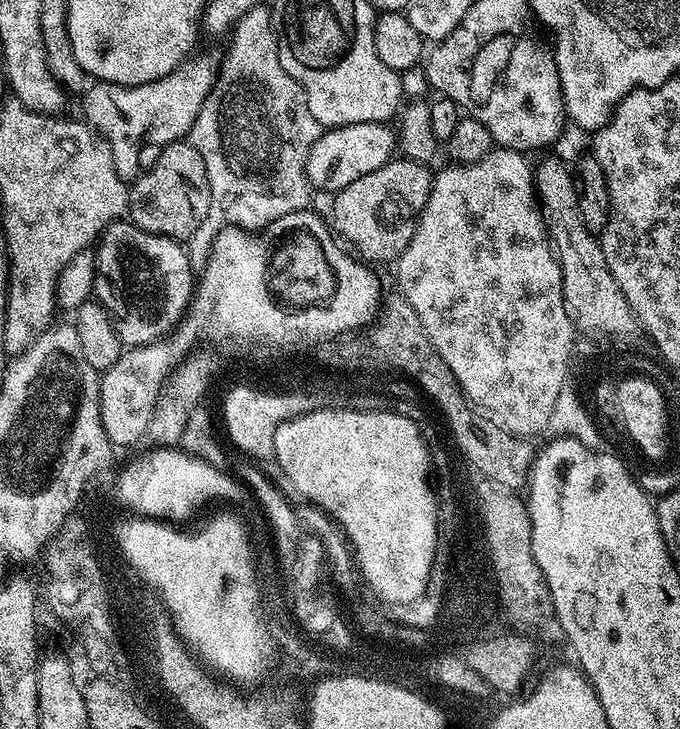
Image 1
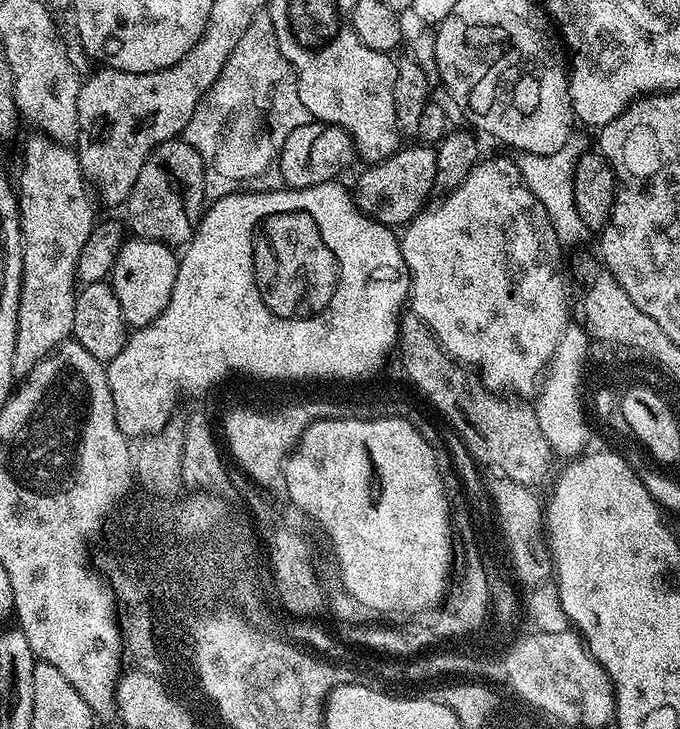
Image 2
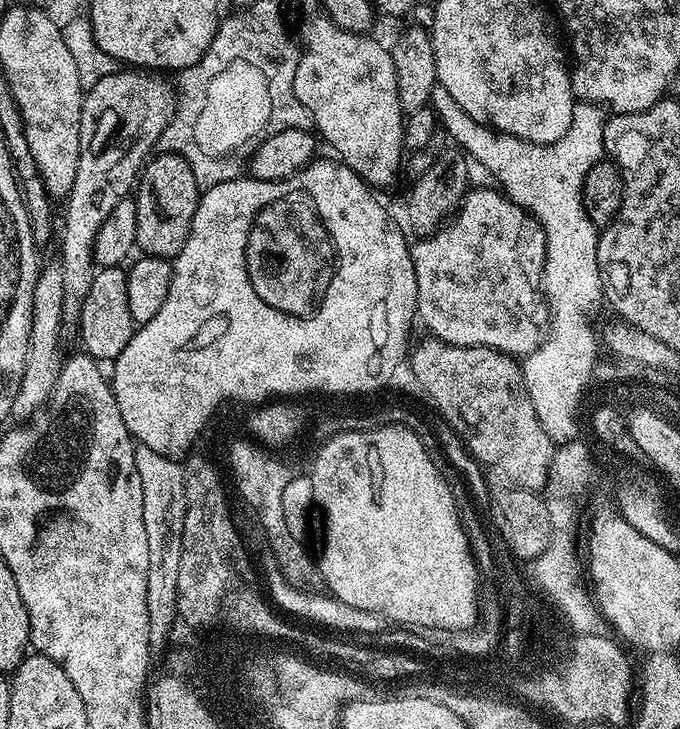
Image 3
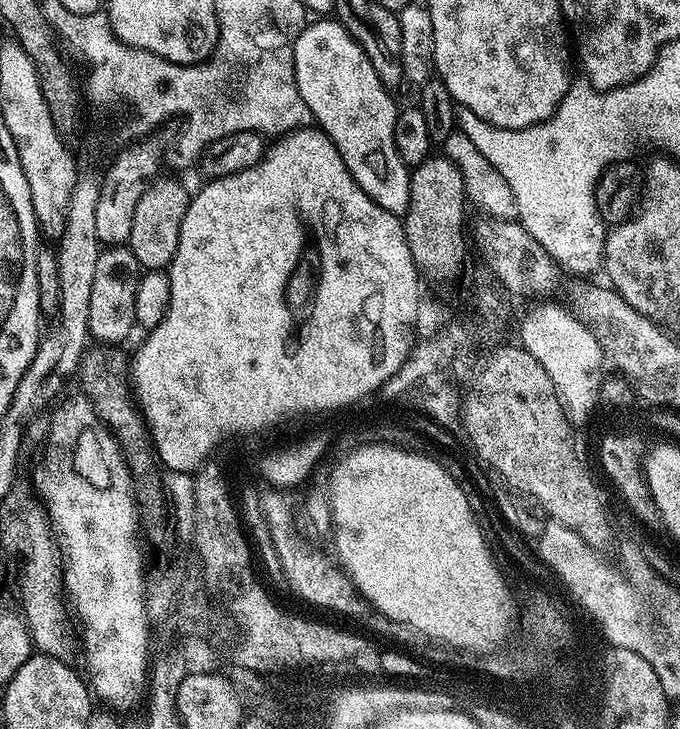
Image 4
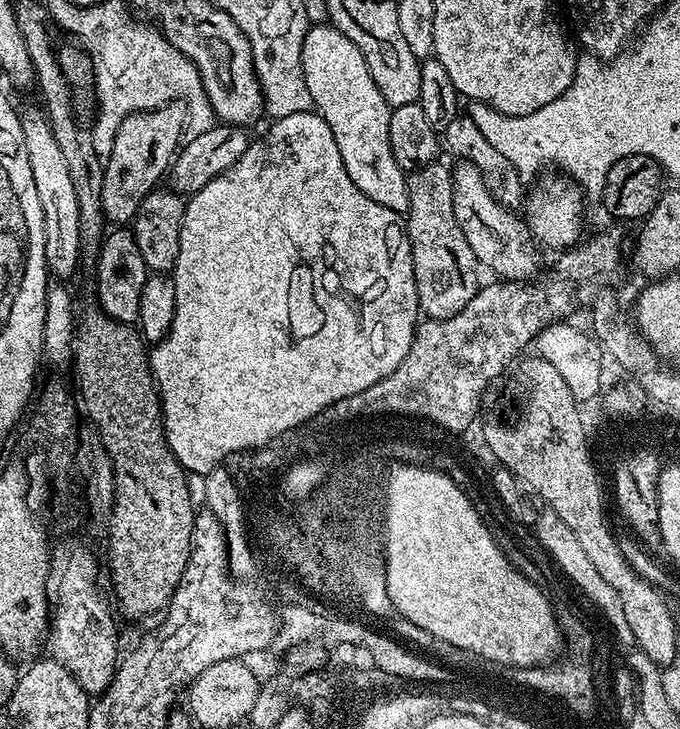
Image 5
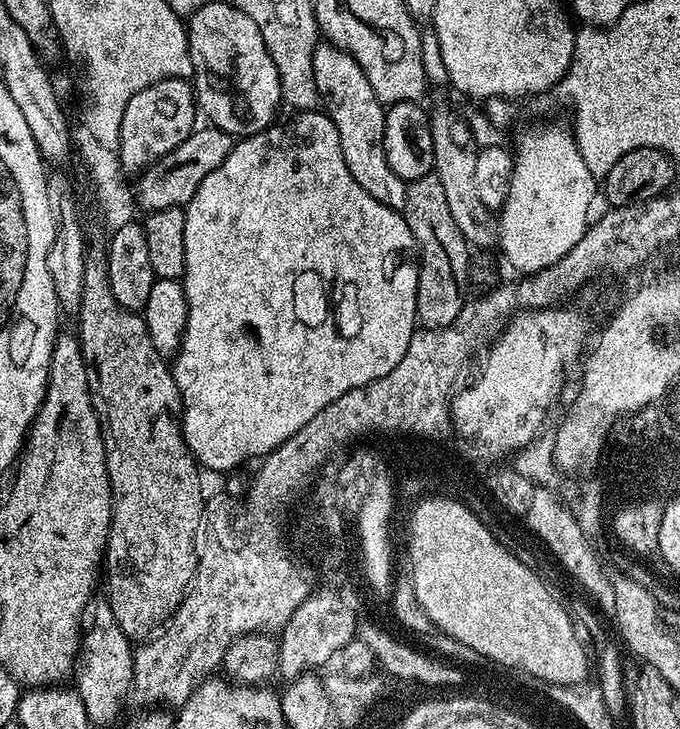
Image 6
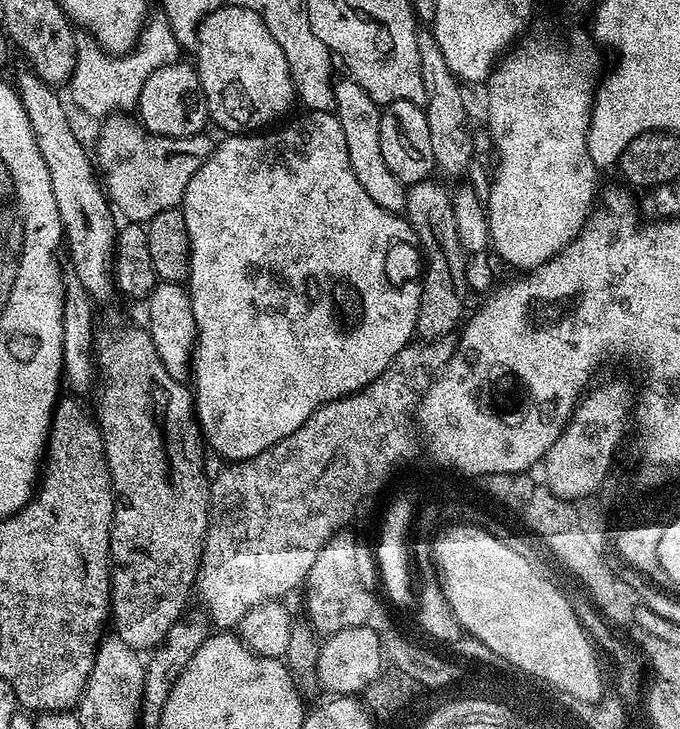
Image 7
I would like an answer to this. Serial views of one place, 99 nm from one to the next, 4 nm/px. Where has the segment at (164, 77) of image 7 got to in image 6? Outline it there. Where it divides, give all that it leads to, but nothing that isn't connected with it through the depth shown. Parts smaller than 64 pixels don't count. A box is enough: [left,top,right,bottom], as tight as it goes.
[118,79,198,174]

